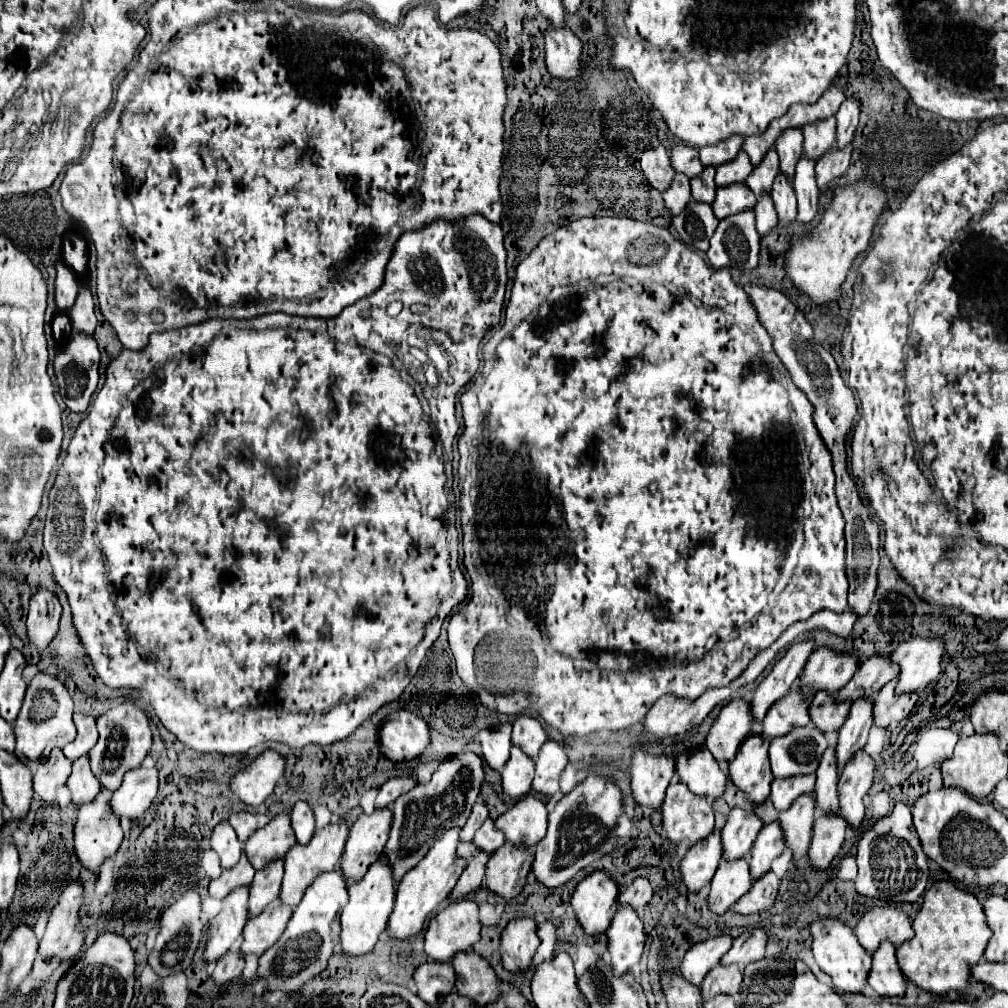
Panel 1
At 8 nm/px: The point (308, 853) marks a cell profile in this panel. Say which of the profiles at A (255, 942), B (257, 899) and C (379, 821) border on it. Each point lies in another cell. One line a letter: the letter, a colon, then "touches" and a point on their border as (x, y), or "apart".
A: touches (285, 903)
B: touches (282, 877)
C: touches (344, 846)

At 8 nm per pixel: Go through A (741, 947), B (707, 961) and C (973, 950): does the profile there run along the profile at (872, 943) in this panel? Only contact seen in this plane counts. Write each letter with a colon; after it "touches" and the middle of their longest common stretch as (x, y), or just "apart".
A: apart
B: apart
C: touches (913, 931)

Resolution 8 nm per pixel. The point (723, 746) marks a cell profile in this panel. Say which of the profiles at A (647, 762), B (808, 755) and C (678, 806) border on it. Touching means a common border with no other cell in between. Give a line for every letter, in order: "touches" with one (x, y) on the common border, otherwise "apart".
A: apart
B: apart
C: apart

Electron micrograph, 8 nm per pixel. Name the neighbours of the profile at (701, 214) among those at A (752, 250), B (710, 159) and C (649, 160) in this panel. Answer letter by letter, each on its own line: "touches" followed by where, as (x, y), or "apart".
A: touches (711, 237)
B: apart
C: apart

